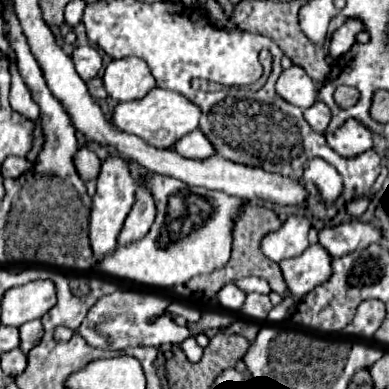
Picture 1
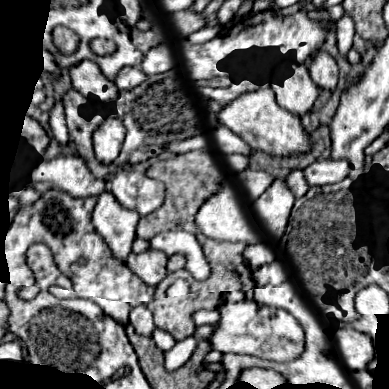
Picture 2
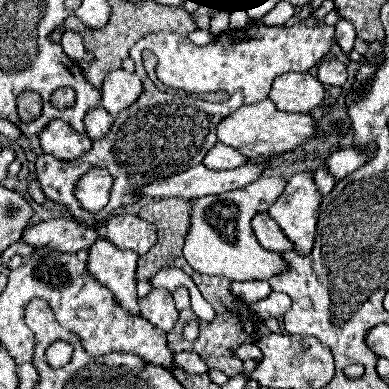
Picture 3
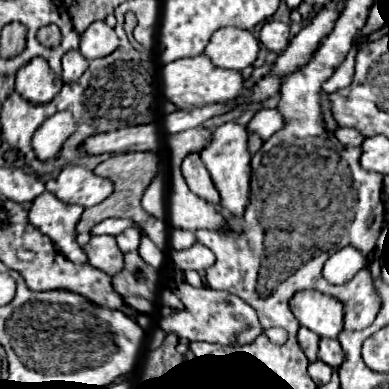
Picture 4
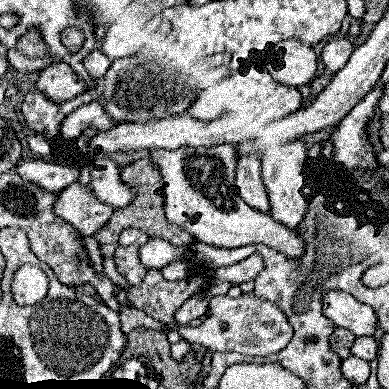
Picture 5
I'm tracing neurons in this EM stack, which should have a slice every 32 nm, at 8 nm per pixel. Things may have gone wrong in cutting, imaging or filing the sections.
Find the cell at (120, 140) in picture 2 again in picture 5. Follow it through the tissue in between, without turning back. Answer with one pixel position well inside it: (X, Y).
(91, 116)

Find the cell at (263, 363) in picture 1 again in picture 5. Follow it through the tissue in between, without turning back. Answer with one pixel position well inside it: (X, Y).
(67, 344)

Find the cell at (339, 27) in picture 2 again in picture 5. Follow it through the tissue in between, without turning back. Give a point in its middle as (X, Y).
(355, 9)

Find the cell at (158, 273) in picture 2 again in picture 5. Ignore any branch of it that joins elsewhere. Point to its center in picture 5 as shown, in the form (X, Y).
(126, 259)

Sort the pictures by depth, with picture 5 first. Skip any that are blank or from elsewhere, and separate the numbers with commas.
5, 1, 4, 3, 2

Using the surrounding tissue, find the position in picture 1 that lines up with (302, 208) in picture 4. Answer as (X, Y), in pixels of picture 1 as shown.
(48, 244)

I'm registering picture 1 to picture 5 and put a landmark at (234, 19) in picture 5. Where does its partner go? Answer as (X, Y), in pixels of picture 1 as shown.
(195, 46)

